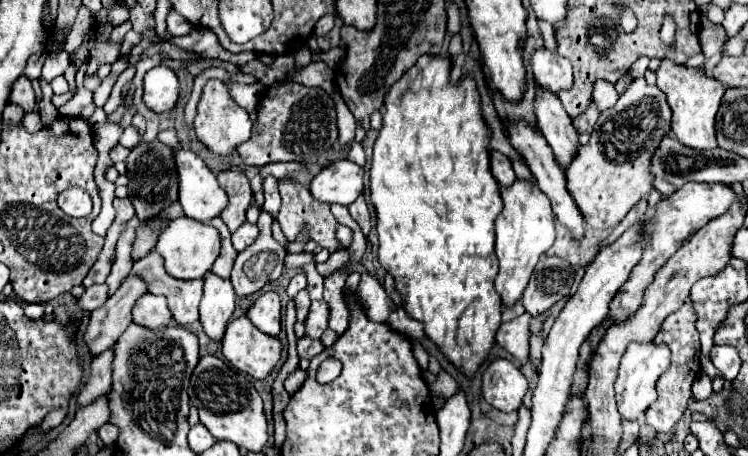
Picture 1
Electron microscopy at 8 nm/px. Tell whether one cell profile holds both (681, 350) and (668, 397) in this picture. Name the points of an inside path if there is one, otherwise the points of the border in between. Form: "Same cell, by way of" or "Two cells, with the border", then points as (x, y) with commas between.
Same cell, by way of (680, 376)

